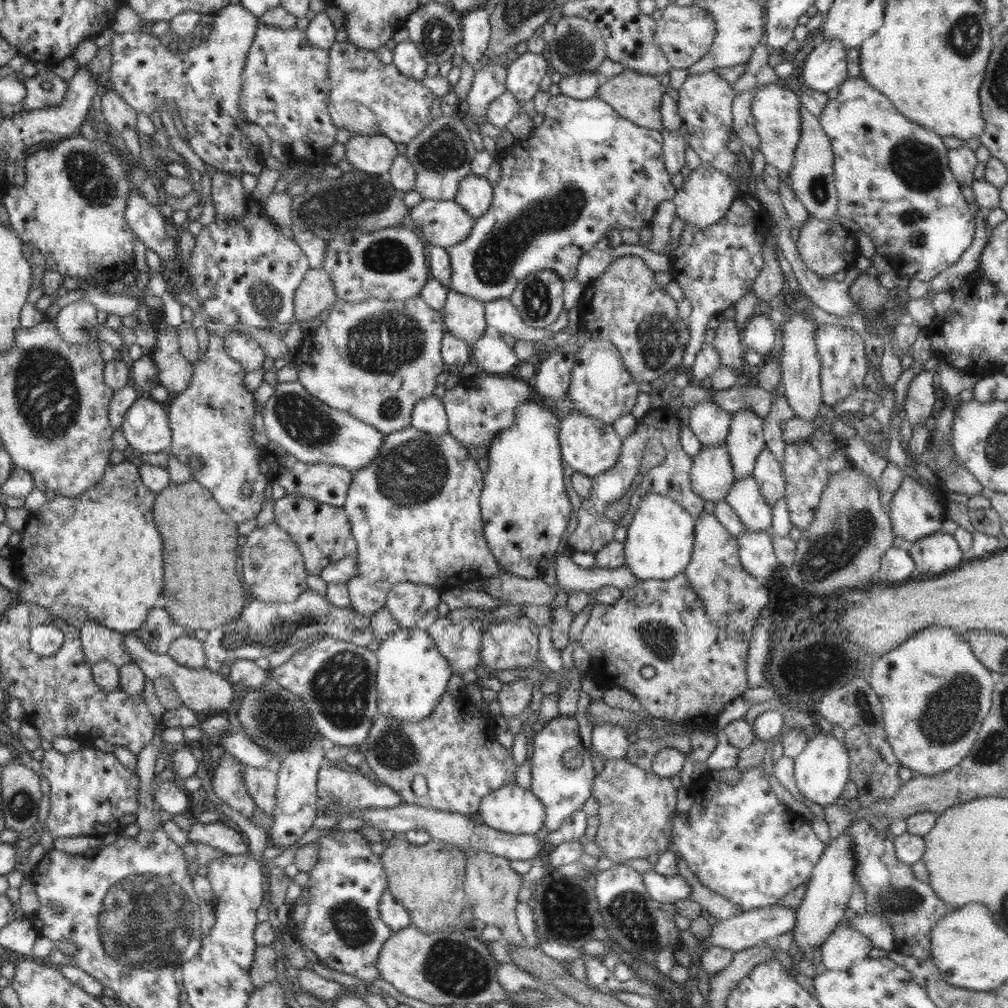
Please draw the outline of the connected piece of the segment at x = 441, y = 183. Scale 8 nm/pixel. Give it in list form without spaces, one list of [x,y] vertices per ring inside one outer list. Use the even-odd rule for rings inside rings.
[[[445,112],[442,117],[436,117],[406,145],[405,155],[416,171],[414,190],[422,195],[422,199],[455,200],[460,182],[472,173],[470,162],[478,152],[470,133],[458,116]]]

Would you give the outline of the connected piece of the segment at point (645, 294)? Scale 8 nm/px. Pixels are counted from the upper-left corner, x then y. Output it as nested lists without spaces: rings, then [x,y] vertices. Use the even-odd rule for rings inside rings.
[[[624,255],[618,258],[613,258],[611,263],[607,266],[607,269],[598,277],[595,278],[590,284],[587,284],[584,289],[584,294],[582,294],[582,299],[577,304],[579,316],[579,328],[580,332],[588,332],[590,334],[591,341],[609,341],[614,344],[620,353],[622,362],[625,364],[627,371],[631,374],[631,377],[635,380],[636,383],[639,382],[651,382],[656,380],[659,376],[662,376],[665,372],[672,370],[672,368],[681,365],[683,361],[683,352],[688,344],[690,338],[689,331],[689,321],[682,320],[681,317],[678,317],[678,306],[677,302],[672,299],[665,287],[659,284],[654,280],[654,271],[652,271],[648,265],[644,263],[644,260],[641,257],[636,255]]]

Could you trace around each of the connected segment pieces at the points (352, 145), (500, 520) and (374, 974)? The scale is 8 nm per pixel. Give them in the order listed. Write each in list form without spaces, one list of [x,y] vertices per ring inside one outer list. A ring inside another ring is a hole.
[[[383,134],[352,135],[345,144],[345,158],[354,169],[370,175],[388,175],[398,154],[393,140]]]
[[[533,401],[526,402],[517,408],[515,424],[511,424],[490,443],[488,471],[483,474],[479,505],[484,538],[504,573],[522,578],[540,577],[548,561],[558,554],[560,540],[572,518],[572,503],[566,493],[562,469],[566,464],[558,441],[559,424],[560,418],[554,412],[543,409]]]
[[[359,831],[324,833],[317,843],[319,859],[314,868],[309,870],[309,881],[301,888],[300,896],[291,905],[286,929],[297,941],[312,950],[324,967],[356,976],[363,981],[362,989],[371,991],[371,982],[375,978],[381,978],[376,966],[379,952],[392,934],[379,913],[379,900],[387,889],[388,882],[381,857],[372,852],[371,843]]]

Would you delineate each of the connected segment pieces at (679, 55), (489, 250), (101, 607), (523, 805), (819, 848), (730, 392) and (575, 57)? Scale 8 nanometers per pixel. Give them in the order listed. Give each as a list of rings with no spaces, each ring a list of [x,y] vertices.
[[[697,1],[690,6],[669,4],[656,21],[655,42],[666,55],[672,68],[687,69],[698,62],[709,50],[716,34],[713,16]]]
[[[561,92],[551,96],[531,135],[526,139],[516,140],[500,153],[500,158],[502,176],[500,176],[500,180],[494,186],[494,198],[492,198],[492,204],[490,204],[488,212],[476,219],[477,224],[474,224],[474,228],[472,228],[472,232],[470,232],[470,236],[466,240],[455,246],[445,248],[450,257],[452,269],[449,288],[463,296],[482,301],[484,304],[487,301],[497,299],[510,299],[518,281],[536,271],[554,270],[563,282],[572,280],[576,276],[577,266],[582,255],[594,248],[596,243],[600,242],[600,239],[605,236],[605,233],[610,229],[622,230],[627,228],[639,232],[644,224],[652,220],[656,210],[658,210],[658,204],[662,204],[664,200],[672,201],[672,199],[675,199],[677,192],[671,182],[672,176],[670,176],[666,165],[664,165],[663,134],[661,131],[653,128],[644,128],[641,125],[634,124],[633,121],[626,120],[606,101],[600,100],[596,96],[586,100],[576,100]]]
[[[125,460],[122,463],[111,463],[106,467],[103,477],[92,488],[88,488],[81,495],[75,497],[64,497],[56,495],[53,500],[47,500],[38,510],[30,515],[26,526],[21,532],[19,543],[10,550],[9,563],[6,567],[15,566],[15,576],[19,579],[19,590],[15,592],[17,601],[34,602],[40,606],[45,606],[53,616],[69,621],[70,626],[81,628],[86,621],[96,621],[106,628],[110,628],[121,634],[135,632],[145,623],[149,610],[158,606],[158,586],[162,590],[162,538],[160,532],[154,526],[152,520],[153,504],[156,493],[153,493],[141,481],[139,468]]]
[[[516,783],[490,792],[480,801],[476,812],[483,824],[514,834],[534,834],[544,824],[544,804]]]
[[[759,767],[739,771],[740,782],[734,786],[724,781],[716,783],[712,770],[707,770],[688,787],[694,802],[690,810],[678,812],[671,819],[673,827],[669,850],[686,860],[688,868],[706,888],[746,912],[776,905],[791,890],[809,882],[826,844],[814,833],[811,823],[803,815],[780,803],[768,776]]]
[[[751,384],[712,391],[711,395],[711,401],[731,415],[749,406],[762,419],[769,413],[773,401],[770,391]]]
[[[563,16],[554,25],[554,30],[553,38],[546,44],[545,51],[552,71],[560,72],[562,77],[581,72],[598,72],[598,66],[607,57],[607,52],[602,33],[594,23],[580,16]]]

